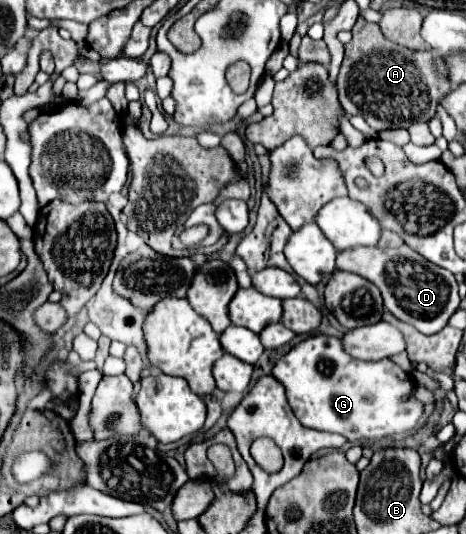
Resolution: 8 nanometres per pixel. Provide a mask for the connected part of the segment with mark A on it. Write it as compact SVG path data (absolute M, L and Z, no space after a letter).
M358 17L338 75L340 105L348 115L362 115L376 131L408 129L414 121L430 121L440 97L448 91L450 83L436 73L434 55L430 51L414 51L394 45L382 37L376 23Z

